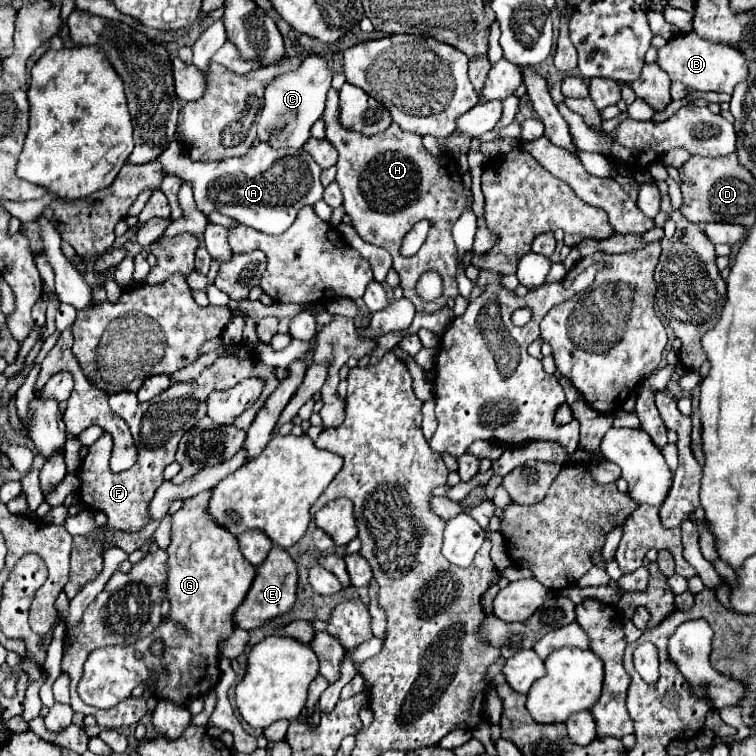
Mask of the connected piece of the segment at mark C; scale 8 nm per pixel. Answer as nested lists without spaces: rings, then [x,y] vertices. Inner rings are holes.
[[[308,55],[298,71],[274,79],[264,93],[264,109],[258,119],[258,139],[272,147],[300,149],[310,139],[310,127],[322,117],[332,75],[334,73],[328,71],[326,63],[318,55]]]

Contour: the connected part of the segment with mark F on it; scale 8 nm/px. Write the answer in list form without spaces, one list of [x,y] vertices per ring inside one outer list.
[[[224,353],[214,361],[214,365],[206,367],[200,373],[198,379],[174,383],[166,391],[162,391],[158,397],[154,397],[154,399],[150,399],[146,403],[138,403],[136,393],[114,393],[114,395],[110,395],[112,411],[118,413],[130,425],[132,437],[136,439],[138,461],[134,463],[132,469],[128,469],[124,473],[112,473],[112,469],[110,469],[112,439],[110,439],[108,433],[104,433],[90,447],[88,457],[82,459],[82,467],[78,471],[78,477],[82,481],[80,495],[78,495],[80,501],[86,507],[92,507],[96,511],[104,511],[108,515],[108,527],[110,529],[122,529],[122,531],[138,531],[138,529],[142,529],[148,523],[148,519],[146,519],[148,503],[150,503],[154,491],[164,481],[162,471],[166,469],[166,465],[170,465],[174,461],[178,441],[200,419],[206,417],[208,395],[212,391],[218,391],[218,389],[230,389],[230,387],[234,387],[238,381],[242,381],[246,377],[262,377],[262,379],[266,379],[266,387],[264,387],[258,403],[252,409],[244,411],[234,423],[238,429],[246,431],[250,427],[250,423],[254,421],[256,413],[260,411],[260,407],[266,403],[266,399],[280,385],[280,379],[276,377],[276,367],[270,367],[270,365],[262,363],[254,355],[242,359],[236,353]]]

